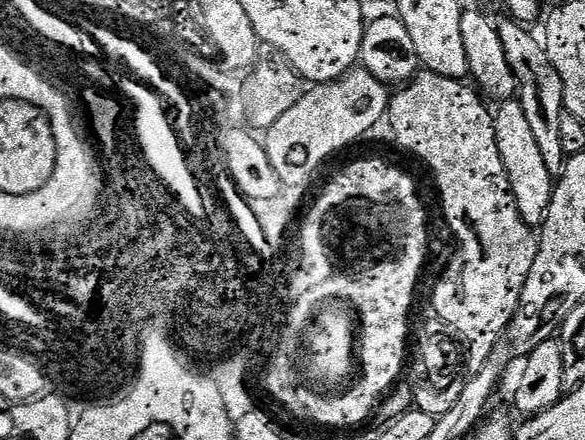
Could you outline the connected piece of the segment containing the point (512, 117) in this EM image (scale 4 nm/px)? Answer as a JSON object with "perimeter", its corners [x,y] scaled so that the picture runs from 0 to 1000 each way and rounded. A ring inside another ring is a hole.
{"perimeter":[[[865,230],[853,243],[858,245],[844,261],[848,320],[865,391],[872,402],[872,418],[879,430],[879,445],[885,457],[885,473],[901,507],[923,511],[933,500],[933,477],[940,473],[940,459],[947,445],[949,400],[940,395],[937,375],[930,375],[923,330],[916,325],[909,284],[903,284],[903,266],[896,257],[891,232]]]}

